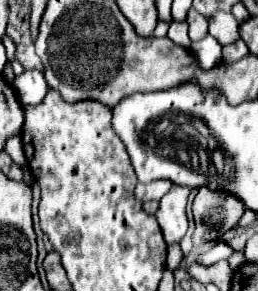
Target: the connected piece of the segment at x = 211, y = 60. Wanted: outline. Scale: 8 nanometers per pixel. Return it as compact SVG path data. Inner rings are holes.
M206 35L202 41L198 41L198 43L192 43L190 45L190 51L194 53L194 57L196 57L196 61L200 61L200 69L202 71L210 71L210 69L214 69L218 63L220 63L220 59L222 59L222 47L218 45L218 41L214 39L214 37L210 37L210 35Z

